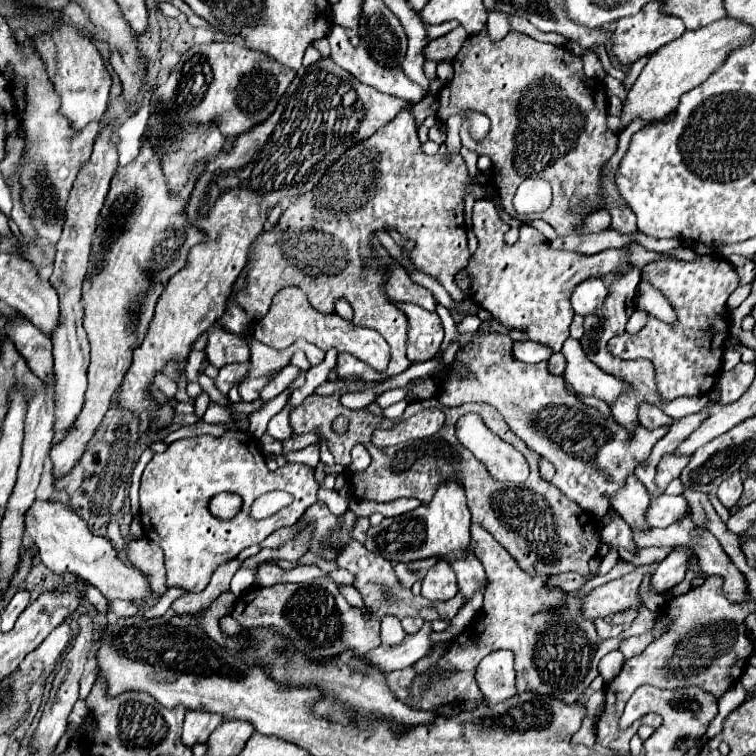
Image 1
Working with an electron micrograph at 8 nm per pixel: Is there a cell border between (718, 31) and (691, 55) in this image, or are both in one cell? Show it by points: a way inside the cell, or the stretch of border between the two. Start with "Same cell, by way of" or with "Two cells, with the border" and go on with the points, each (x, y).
Same cell, by way of (714, 42)

